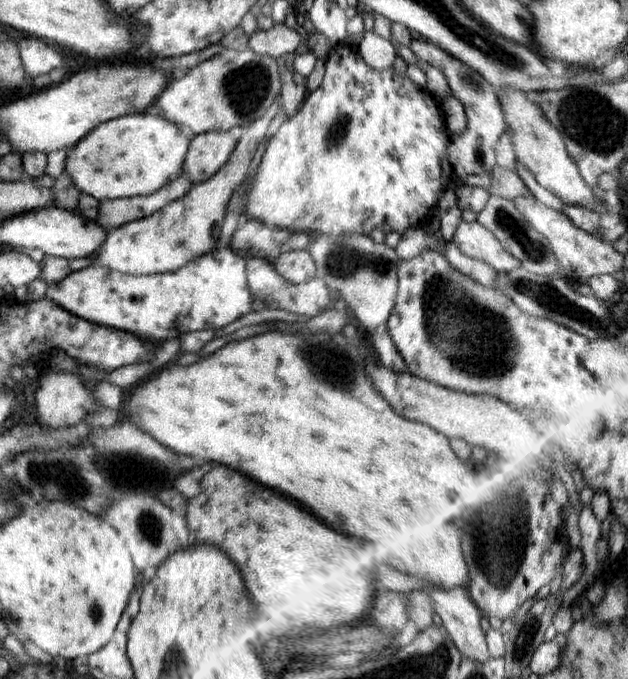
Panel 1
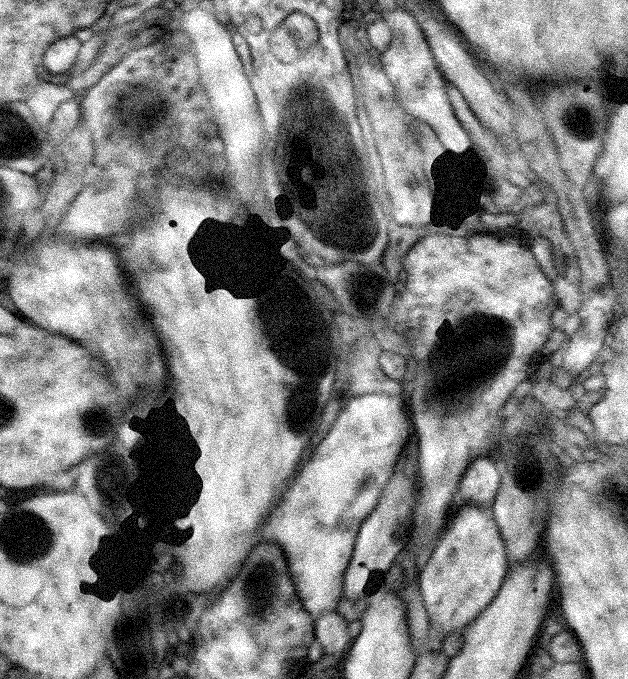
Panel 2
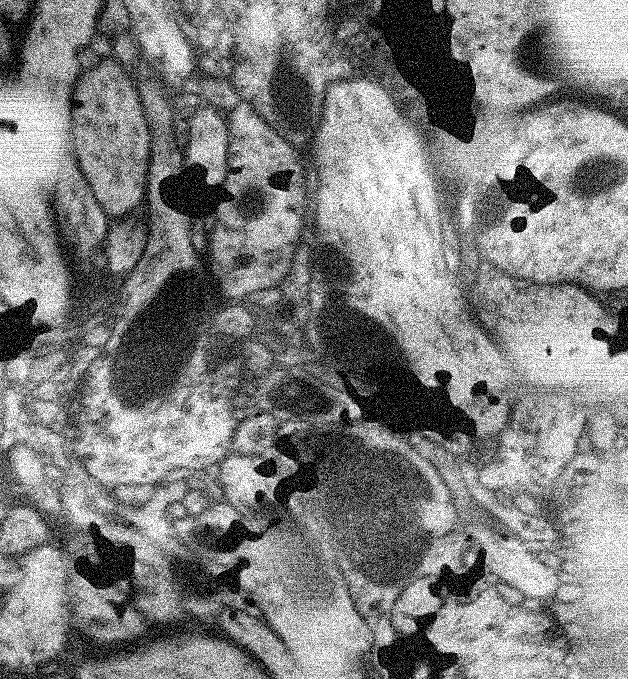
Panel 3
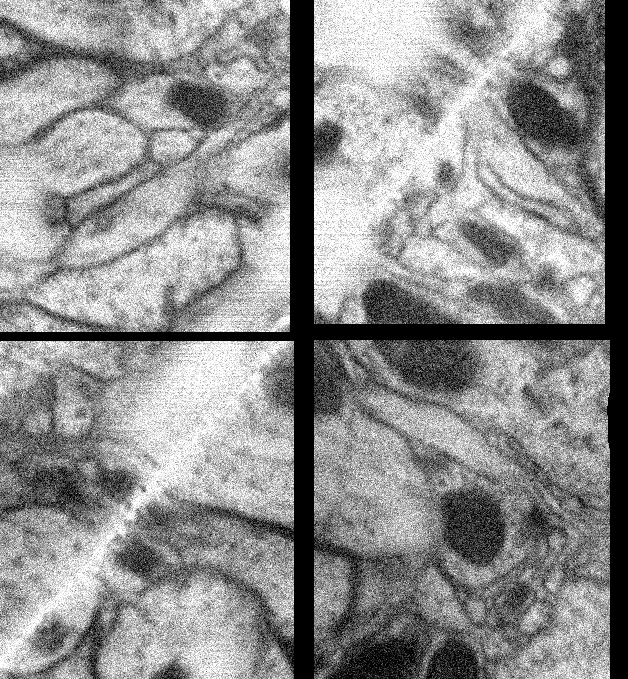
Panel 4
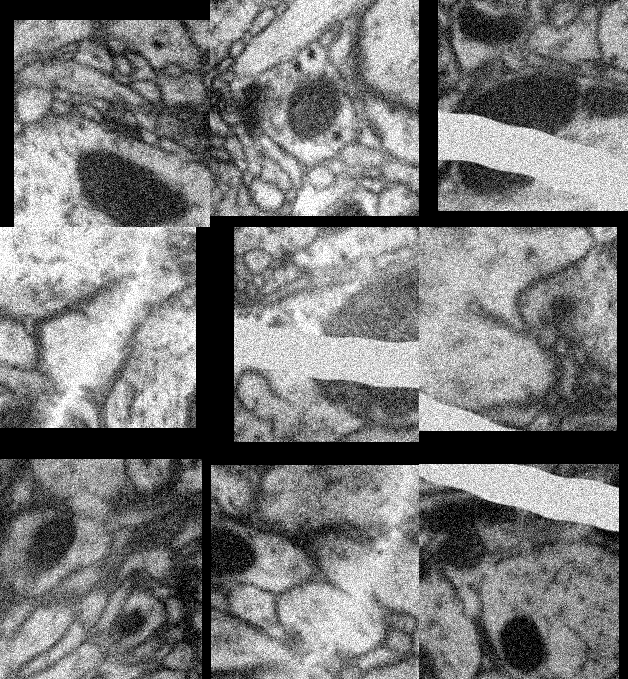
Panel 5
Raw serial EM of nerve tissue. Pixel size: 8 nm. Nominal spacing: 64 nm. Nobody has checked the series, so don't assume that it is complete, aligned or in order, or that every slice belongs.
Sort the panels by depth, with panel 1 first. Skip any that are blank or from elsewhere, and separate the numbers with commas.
1, 4, 5, 2, 3

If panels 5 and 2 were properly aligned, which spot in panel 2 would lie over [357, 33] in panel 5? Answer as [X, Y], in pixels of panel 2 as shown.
[207, 175]

